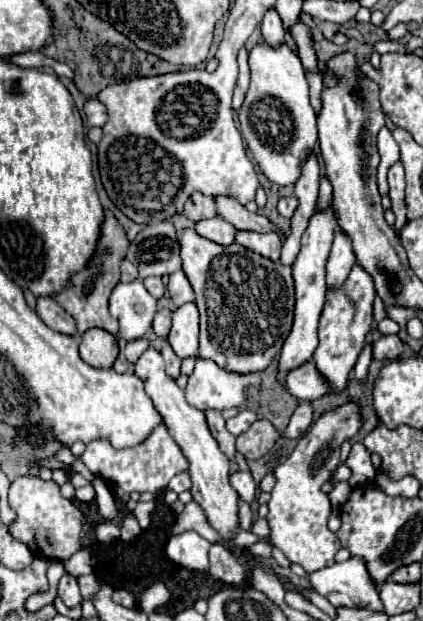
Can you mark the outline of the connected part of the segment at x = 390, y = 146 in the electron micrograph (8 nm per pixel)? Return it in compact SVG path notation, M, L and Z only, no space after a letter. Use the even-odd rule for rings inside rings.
M383 127L379 131L379 139L377 139L377 147L379 147L379 155L381 155L381 165L379 165L379 173L377 173L377 183L379 183L379 193L387 195L389 193L389 185L387 185L387 169L399 161L399 147L389 131L389 127Z

